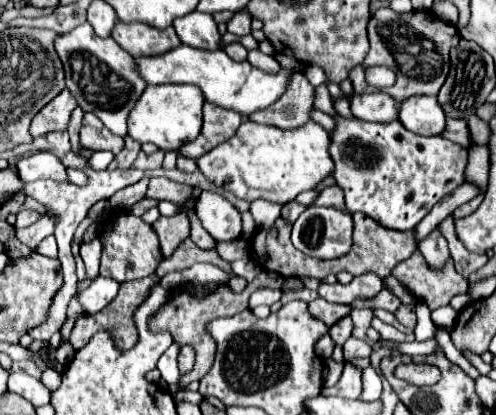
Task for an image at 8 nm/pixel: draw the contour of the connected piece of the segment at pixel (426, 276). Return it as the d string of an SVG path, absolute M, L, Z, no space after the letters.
M419 250L413 252L407 260L399 262L393 270L393 276L413 290L419 300L425 300L431 310L447 306L453 296L465 294L469 288L467 280L453 270L451 260L441 272L435 272L425 264L425 258Z

